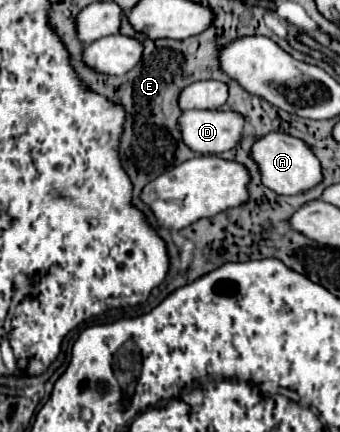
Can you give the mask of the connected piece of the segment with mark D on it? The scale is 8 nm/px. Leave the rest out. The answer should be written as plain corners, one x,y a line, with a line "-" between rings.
184,111
178,129
188,149
200,155
218,155
232,149
244,127
244,117
234,111

